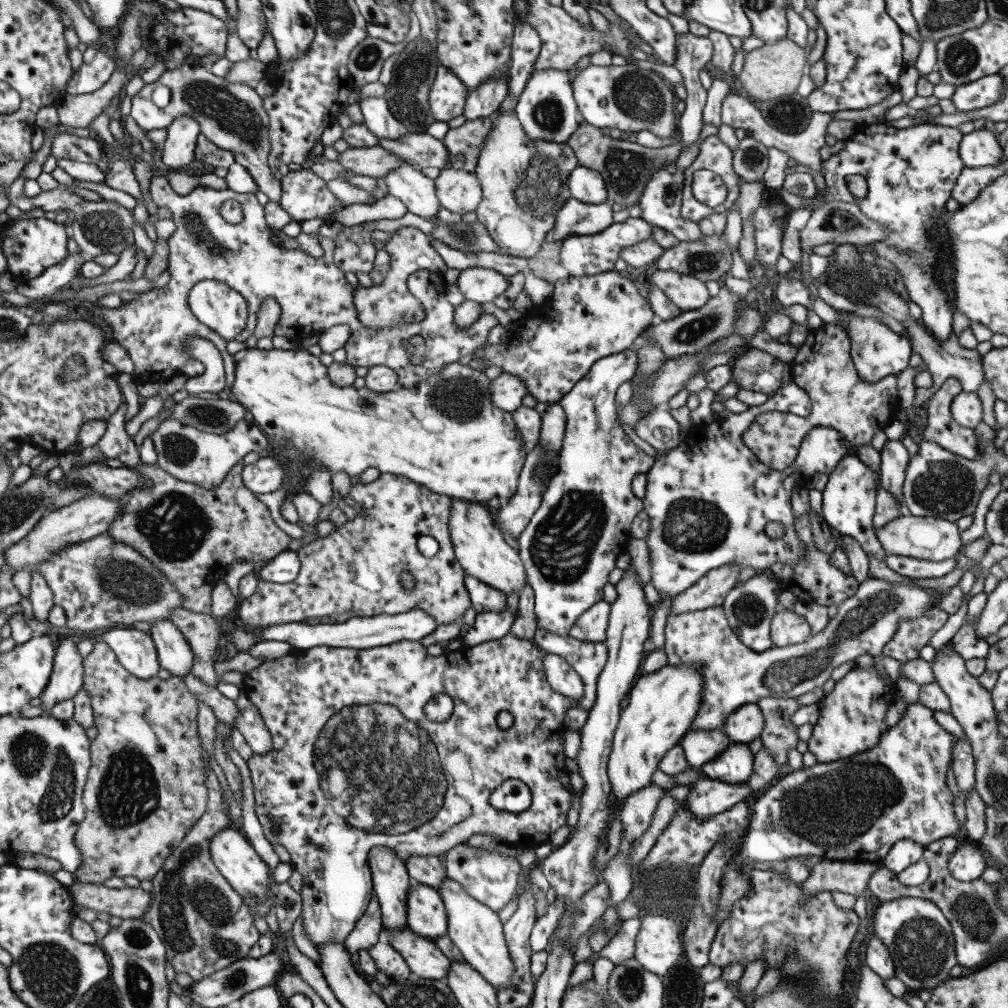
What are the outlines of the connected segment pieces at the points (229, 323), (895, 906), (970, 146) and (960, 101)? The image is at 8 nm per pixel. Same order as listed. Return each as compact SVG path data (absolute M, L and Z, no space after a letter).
M200 280L187 293L191 314L225 340L241 332L247 318L243 297L216 280Z
M903 897L874 905L872 913L873 934L884 943L893 961L894 976L908 990L930 991L951 978L949 969L956 964L954 938L948 920L933 901Z
M979 128L962 136L958 145L958 156L966 168L997 165L1001 159L1001 146L997 144L995 132Z
M995 73L957 86L955 94L950 98L951 104L961 113L990 106L1003 97L1003 80L1004 77Z

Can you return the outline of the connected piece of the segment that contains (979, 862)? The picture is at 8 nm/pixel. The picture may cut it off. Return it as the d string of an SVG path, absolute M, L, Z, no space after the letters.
M978 844L959 845L948 858L947 870L949 874L959 882L971 882L980 878L980 874L986 867L986 860Z

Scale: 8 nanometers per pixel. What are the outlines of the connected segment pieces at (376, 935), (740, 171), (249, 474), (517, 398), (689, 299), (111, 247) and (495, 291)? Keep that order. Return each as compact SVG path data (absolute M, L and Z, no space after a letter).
M373 894L369 899L367 908L355 922L353 928L343 940L344 947L349 954L358 950L367 950L381 939L382 920L379 912L377 897Z
M752 137L739 140L737 150L732 150L732 169L741 182L763 182L763 172L768 165L767 148Z
M267 456L245 465L238 471L247 490L267 494L279 490L286 477L286 464Z
M505 373L491 380L489 392L494 407L510 413L521 404L521 399L528 393L525 383L518 376Z
M655 269L650 282L681 311L701 308L710 297L704 282L678 272Z
M17 175L17 178L11 182L7 189L9 205L15 206L22 211L39 208L45 211L55 211L65 209L75 215L73 223L70 225L73 235L71 238L76 242L81 253L88 258L99 256L101 254L118 255L125 248L133 244L133 219L132 210L119 205L115 201L100 199L99 201L87 201L74 193L70 193L64 188L41 191L33 197L25 197L22 193L23 177Z
M478 266L460 271L455 283L464 300L478 303L491 302L495 296L499 296L509 288L508 276Z

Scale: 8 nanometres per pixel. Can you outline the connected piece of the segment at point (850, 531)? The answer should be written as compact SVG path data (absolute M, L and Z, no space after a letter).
M856 455L841 457L833 470L828 474L827 482L821 490L823 524L833 528L840 535L854 538L867 557L874 557L885 562L886 553L875 538L872 527L874 515L876 491L879 487L878 476L874 470L866 467Z

